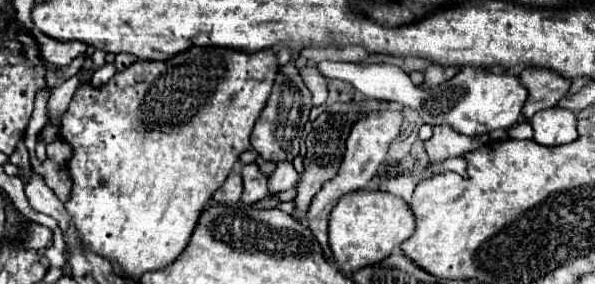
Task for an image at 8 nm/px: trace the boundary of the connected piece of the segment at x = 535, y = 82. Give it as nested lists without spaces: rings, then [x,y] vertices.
[[[527,67],[521,73],[521,81],[529,89],[529,97],[523,107],[523,115],[527,119],[531,119],[537,111],[555,107],[571,87],[571,79],[565,79],[555,71],[539,67]]]

